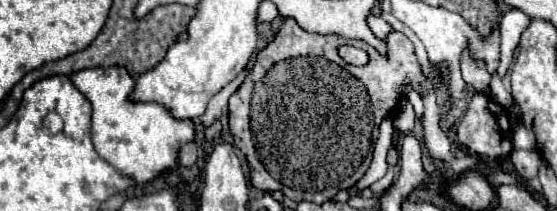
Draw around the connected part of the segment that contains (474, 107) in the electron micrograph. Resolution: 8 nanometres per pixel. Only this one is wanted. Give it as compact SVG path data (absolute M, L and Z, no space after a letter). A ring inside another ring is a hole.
M475 93L471 103L469 103L469 109L467 113L463 115L461 123L459 123L459 141L471 151L471 153L477 153L479 157L487 159L487 161L493 161L497 157L505 157L511 153L513 145L511 145L511 125L509 125L509 117L507 117L507 111L503 107L499 107L491 97L483 95L483 93Z

